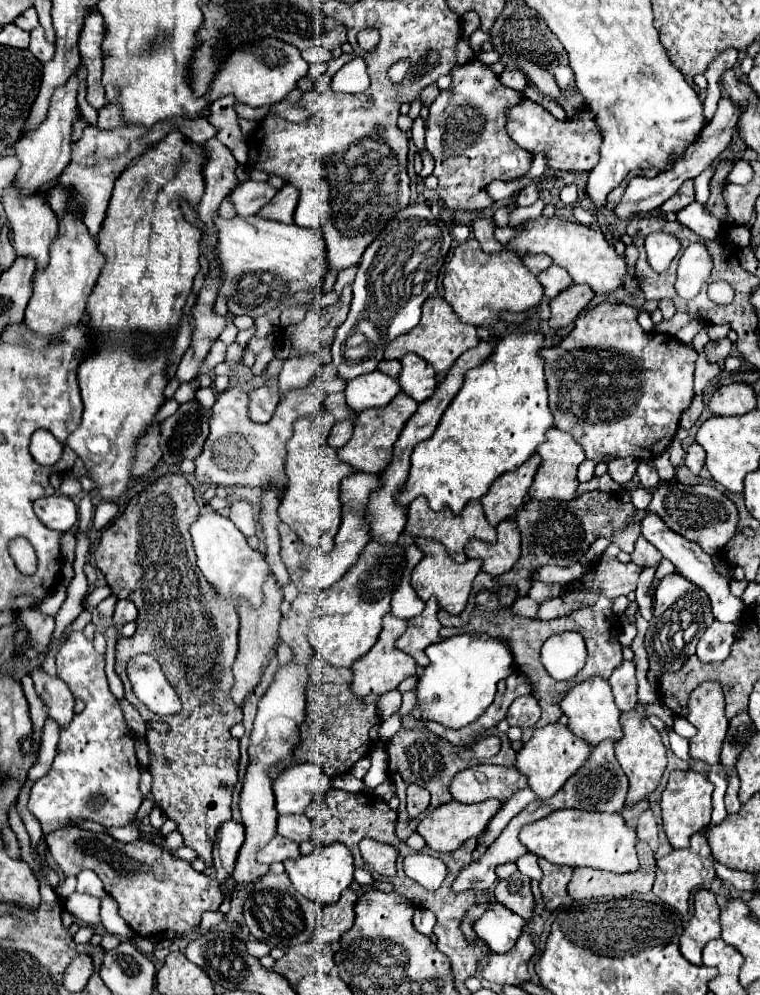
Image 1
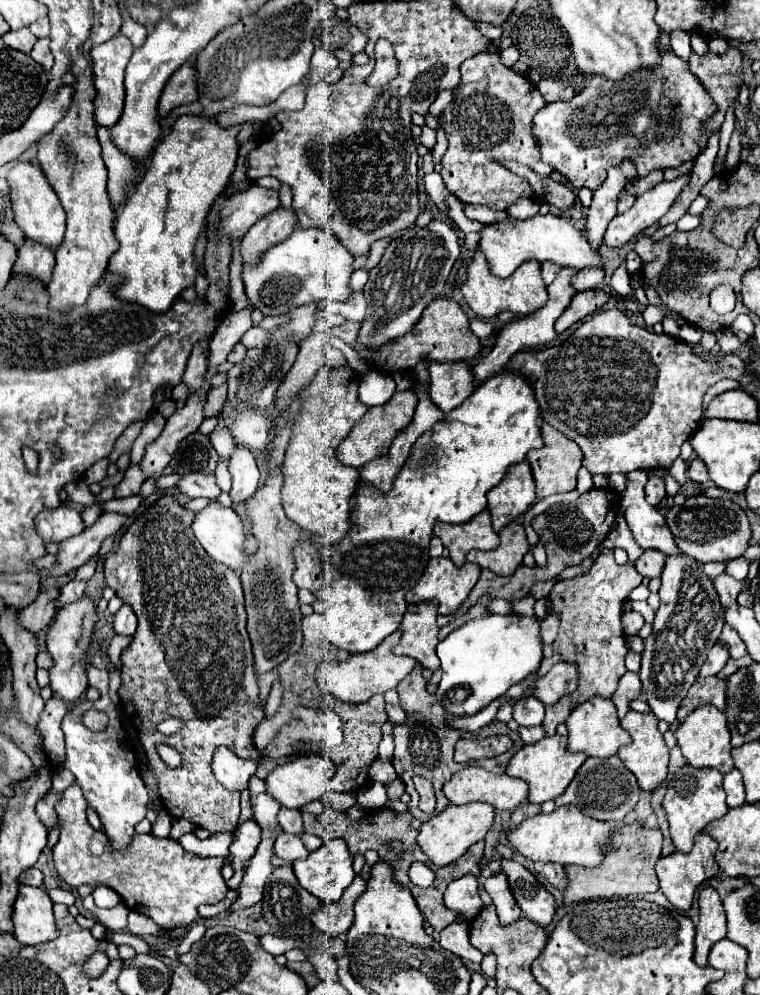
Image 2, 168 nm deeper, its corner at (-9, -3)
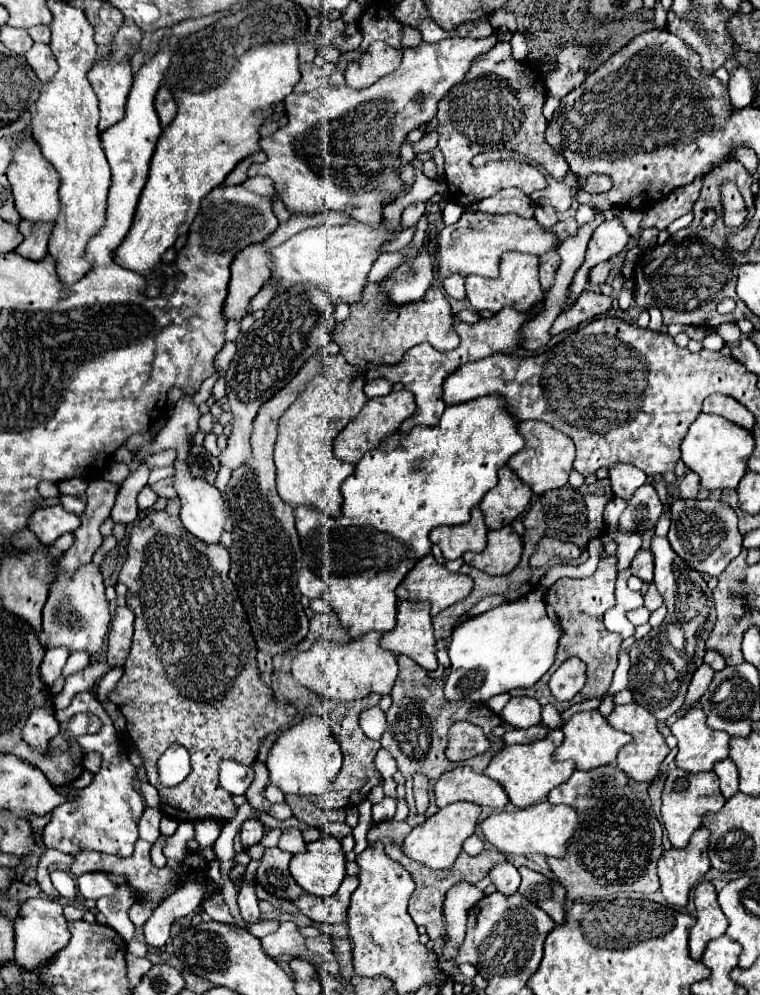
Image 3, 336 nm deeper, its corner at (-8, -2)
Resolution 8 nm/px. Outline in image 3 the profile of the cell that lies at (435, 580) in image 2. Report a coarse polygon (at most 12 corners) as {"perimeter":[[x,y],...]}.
{"perimeter":[[429,553],[397,587],[397,601],[433,613],[465,599],[473,579]]}

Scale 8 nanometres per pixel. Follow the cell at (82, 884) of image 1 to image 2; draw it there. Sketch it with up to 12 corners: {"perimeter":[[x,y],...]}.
{"perimeter":[[108,886],[94,892],[96,906],[114,908],[114,892]]}

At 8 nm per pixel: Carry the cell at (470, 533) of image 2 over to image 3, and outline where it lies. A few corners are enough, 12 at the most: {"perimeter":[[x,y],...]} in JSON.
{"perimeter":[[479,507],[471,521],[435,527],[431,541],[445,559],[483,551],[487,525]]}

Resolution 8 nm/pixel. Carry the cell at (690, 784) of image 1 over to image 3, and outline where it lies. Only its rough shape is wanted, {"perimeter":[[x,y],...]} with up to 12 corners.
{"perimeter":[[675,767],[663,787],[661,817],[683,849],[701,819],[725,799],[715,771]]}

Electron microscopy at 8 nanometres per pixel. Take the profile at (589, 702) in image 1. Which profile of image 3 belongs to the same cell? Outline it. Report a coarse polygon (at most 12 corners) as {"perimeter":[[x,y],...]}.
{"perimeter":[[579,711],[565,725],[555,761],[577,769],[613,763],[631,741],[597,711]]}

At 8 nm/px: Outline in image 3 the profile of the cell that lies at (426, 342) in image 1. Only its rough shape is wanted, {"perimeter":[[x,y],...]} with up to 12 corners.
{"perimeter":[[365,287],[331,339],[361,369],[395,365],[423,341],[461,343],[451,305],[431,287],[395,307]]}

